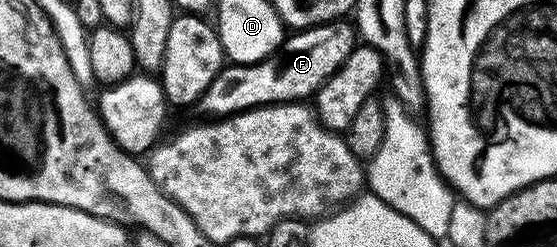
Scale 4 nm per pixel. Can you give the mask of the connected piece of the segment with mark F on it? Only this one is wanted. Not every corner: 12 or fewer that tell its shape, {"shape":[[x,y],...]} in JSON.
{"shape":[[346,21],[294,31],[259,63],[223,66],[210,117],[309,100],[356,46]]}

